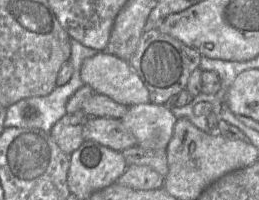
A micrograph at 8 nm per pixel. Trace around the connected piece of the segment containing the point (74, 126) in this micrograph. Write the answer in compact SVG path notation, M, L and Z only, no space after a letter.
M84 113L66 114L52 127L49 134L65 154L71 155L85 141L83 127L87 118Z

